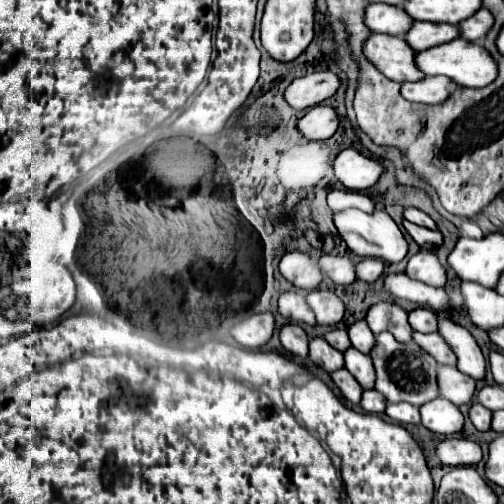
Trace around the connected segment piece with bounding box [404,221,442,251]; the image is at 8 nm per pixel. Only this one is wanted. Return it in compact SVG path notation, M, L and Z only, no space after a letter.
M404 221L404 227L406 231L410 233L410 237L422 247L422 249L436 249L442 245L442 233L440 231L430 231L426 227L420 227L420 225L414 225L410 221Z

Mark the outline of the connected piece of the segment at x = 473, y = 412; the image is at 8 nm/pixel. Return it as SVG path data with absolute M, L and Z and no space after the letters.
M472 403L472 407L470 407L470 419L472 419L472 423L474 423L474 427L478 431L488 431L490 425L492 425L492 411L486 409L480 403Z

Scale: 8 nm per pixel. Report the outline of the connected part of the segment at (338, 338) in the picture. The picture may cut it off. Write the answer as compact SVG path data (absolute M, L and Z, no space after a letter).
M332 329L332 331L328 331L328 333L324 335L324 339L326 339L332 347L336 347L338 351L346 351L348 347L352 347L346 329Z

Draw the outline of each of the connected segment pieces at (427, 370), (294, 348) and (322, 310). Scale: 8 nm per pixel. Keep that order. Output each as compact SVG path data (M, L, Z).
M380 333L376 337L376 345L370 351L370 357L376 367L376 391L380 391L388 403L412 403L416 407L440 397L438 387L438 361L430 357L424 349L420 349L414 341L400 343L392 333Z
M296 323L284 325L280 329L280 341L286 351L300 355L300 357L308 357L308 335L300 325Z
M316 289L306 295L308 305L312 307L318 325L336 325L346 313L346 305L330 289Z

